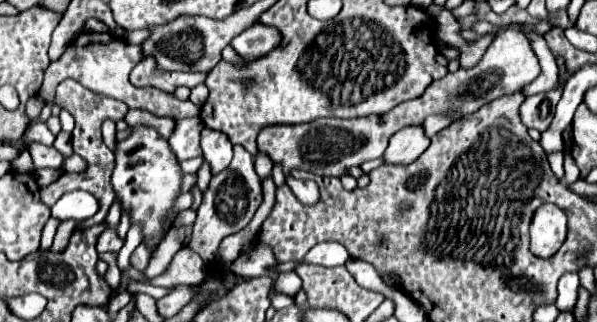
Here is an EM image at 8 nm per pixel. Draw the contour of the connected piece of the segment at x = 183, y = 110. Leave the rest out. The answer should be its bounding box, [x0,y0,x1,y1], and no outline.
[40,32,200,120]

